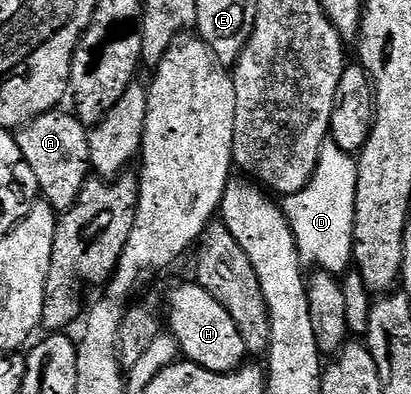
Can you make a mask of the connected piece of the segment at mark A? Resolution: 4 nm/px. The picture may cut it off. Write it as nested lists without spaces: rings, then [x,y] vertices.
[[[58,109],[50,110],[28,122],[17,134],[21,156],[29,168],[33,168],[33,176],[37,176],[42,201],[48,202],[56,212],[68,210],[77,204],[77,196],[81,196],[81,188],[92,173],[88,127],[74,113],[59,113]]]

